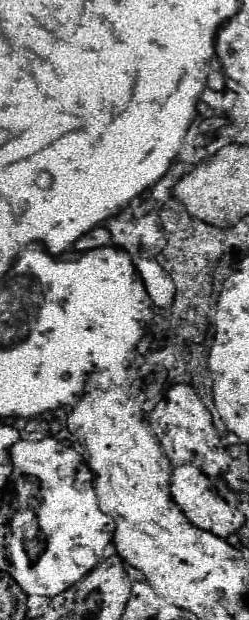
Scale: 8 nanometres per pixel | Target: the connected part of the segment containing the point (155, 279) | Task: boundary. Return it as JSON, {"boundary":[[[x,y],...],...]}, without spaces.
{"boundary":[[[140,259],[138,261],[138,273],[144,281],[146,293],[158,307],[168,307],[172,297],[174,297],[174,281],[172,277],[156,263],[150,259]]]}

